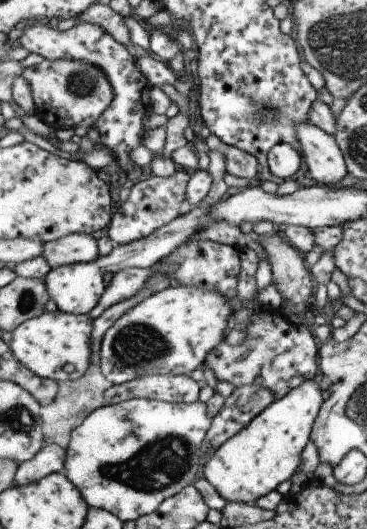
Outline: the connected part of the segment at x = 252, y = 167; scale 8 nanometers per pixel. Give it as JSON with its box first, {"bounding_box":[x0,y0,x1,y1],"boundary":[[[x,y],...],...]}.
{"bounding_box":[207,134,261,179],"boundary":[[[211,134],[207,139],[207,144],[212,150],[221,151],[224,154],[227,171],[230,175],[254,179],[261,171],[258,158],[239,147],[225,144],[217,135]]]}

